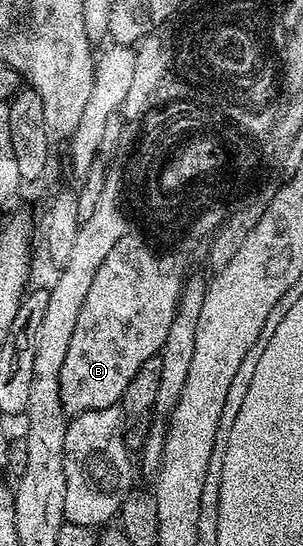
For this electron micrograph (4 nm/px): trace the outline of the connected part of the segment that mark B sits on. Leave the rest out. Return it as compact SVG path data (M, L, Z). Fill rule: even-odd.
M124 240L109 256L107 264L98 266L98 274L94 274L86 302L82 302L82 310L78 313L66 362L62 362L60 397L65 413L77 416L90 410L115 408L123 401L126 386L130 386L130 378L138 374L142 362L150 362L150 358L159 356L163 349L176 312L180 288L185 282L185 272L186 268L176 260L156 260L137 240Z

